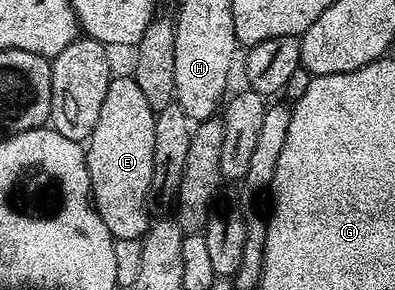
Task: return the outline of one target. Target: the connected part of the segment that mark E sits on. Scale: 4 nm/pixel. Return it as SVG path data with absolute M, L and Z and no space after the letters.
M112 76L109 91L105 91L105 103L101 103L101 115L97 115L97 127L93 127L85 142L95 210L116 241L142 239L153 220L152 214L147 214L147 196L155 185L155 115L156 110L149 107L134 76Z

